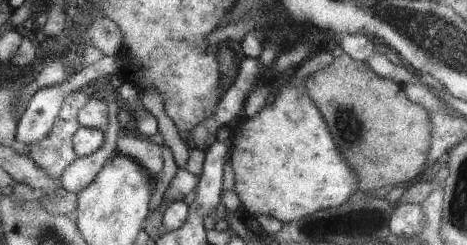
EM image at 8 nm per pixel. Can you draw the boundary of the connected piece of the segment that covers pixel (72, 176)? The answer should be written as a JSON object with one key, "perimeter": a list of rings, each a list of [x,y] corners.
{"perimeter":[[[112,97],[106,101],[107,126],[103,130],[103,144],[90,155],[76,157],[75,161],[63,171],[60,187],[77,196],[99,173],[101,169],[112,161],[113,143],[119,137],[119,123],[117,123],[117,112],[119,111]]]}

